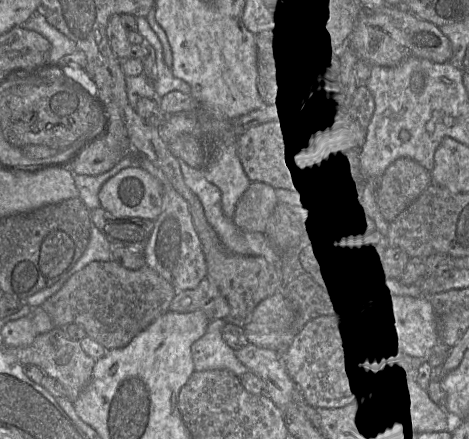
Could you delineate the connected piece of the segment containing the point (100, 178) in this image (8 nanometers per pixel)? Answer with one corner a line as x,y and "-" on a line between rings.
125,156
114,167
99,175
74,174
74,182
79,192
79,198
89,210
100,207
98,193
102,185
119,171
130,166
139,166
137,156

